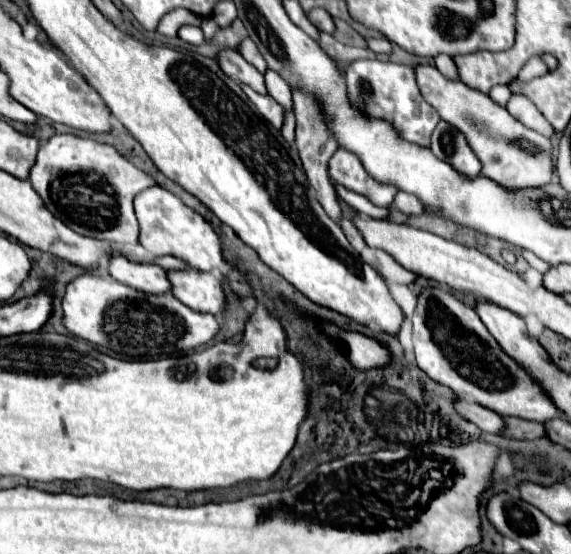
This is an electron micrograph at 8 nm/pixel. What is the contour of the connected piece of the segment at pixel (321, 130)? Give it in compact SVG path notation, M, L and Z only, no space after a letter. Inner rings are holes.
M292 91L292 95L294 95L294 109L296 109L296 147L298 147L304 171L308 175L310 185L316 189L324 211L330 215L330 219L340 221L340 217L342 217L340 205L336 201L336 191L328 177L328 161L334 155L334 151L338 149L338 145L334 143L334 139L330 139L330 133L326 131L326 125L320 119L318 103L314 103L308 95L302 95L302 91Z

